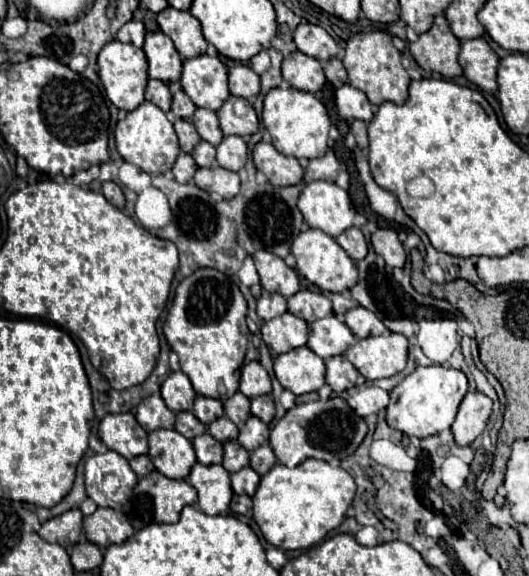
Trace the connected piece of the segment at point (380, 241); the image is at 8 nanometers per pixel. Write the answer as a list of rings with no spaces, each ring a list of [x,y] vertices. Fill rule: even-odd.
[[[377,229],[371,235],[371,243],[373,243],[373,249],[377,251],[377,255],[381,255],[389,267],[405,265],[407,255],[405,255],[405,249],[393,229]]]

